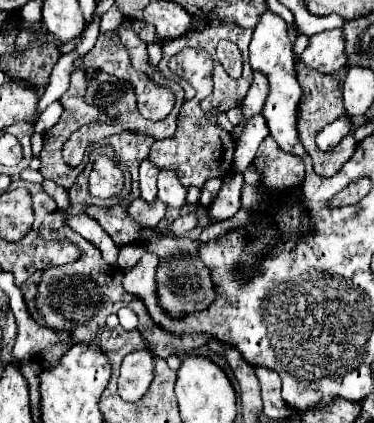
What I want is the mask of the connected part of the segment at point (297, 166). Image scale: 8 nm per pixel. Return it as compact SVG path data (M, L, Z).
M267 136L263 140L263 144L259 146L255 166L261 170L263 182L267 186L271 186L273 190L293 188L305 176L305 168L303 168L301 158L279 150L277 142L271 136Z

